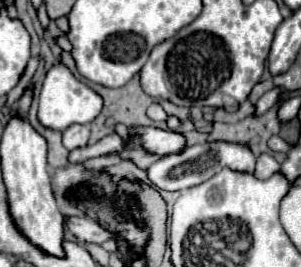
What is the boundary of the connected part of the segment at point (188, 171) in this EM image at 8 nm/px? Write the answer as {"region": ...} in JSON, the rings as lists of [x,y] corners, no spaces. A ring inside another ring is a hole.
{"region":[[[212,141],[212,143],[204,143],[204,145],[186,147],[186,151],[180,151],[178,155],[162,157],[160,161],[156,161],[148,169],[148,177],[150,177],[152,185],[156,185],[158,189],[180,191],[180,189],[188,189],[188,187],[194,187],[194,185],[208,181],[210,177],[214,177],[224,167],[230,167],[234,171],[254,173],[254,165],[256,165],[256,157],[246,145],[228,143],[228,141]]]}

